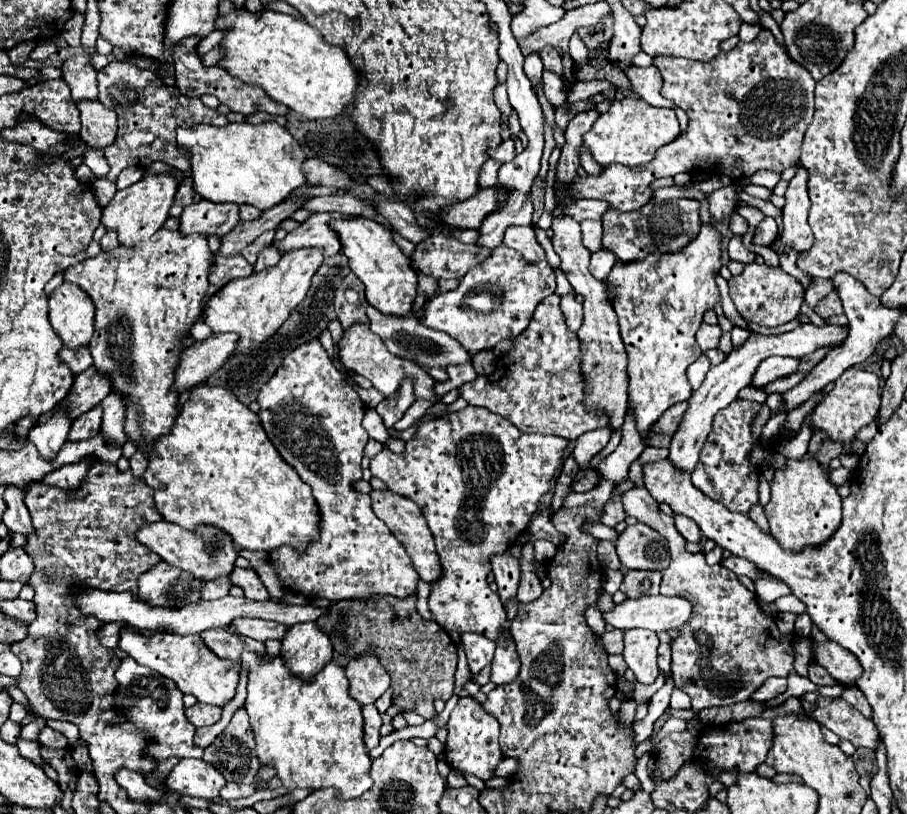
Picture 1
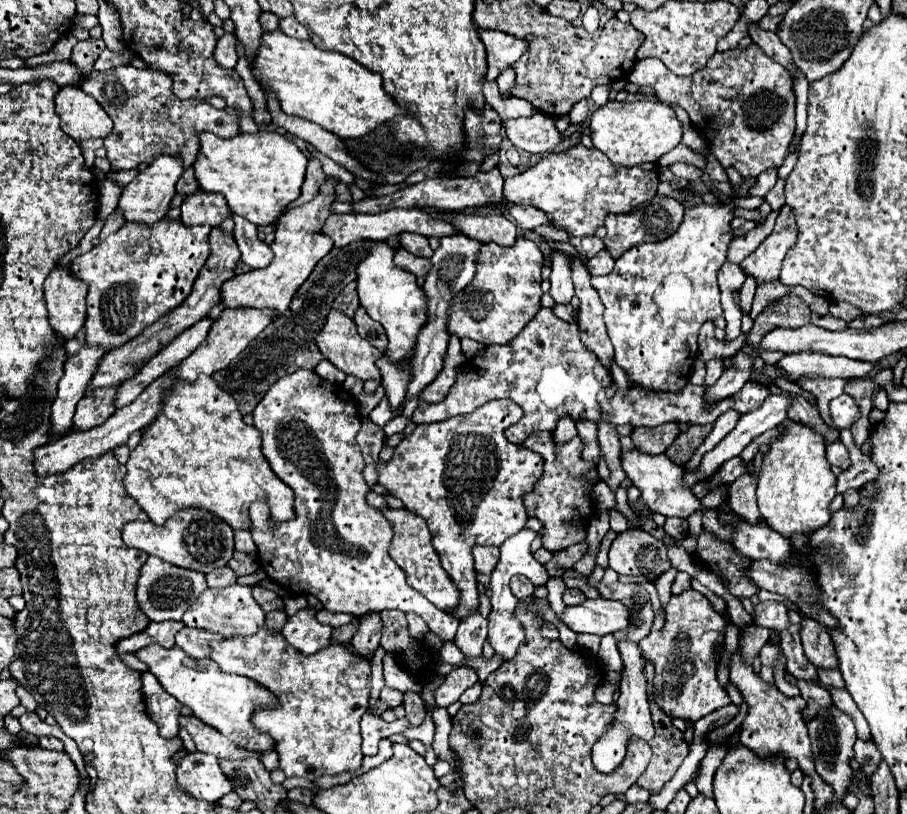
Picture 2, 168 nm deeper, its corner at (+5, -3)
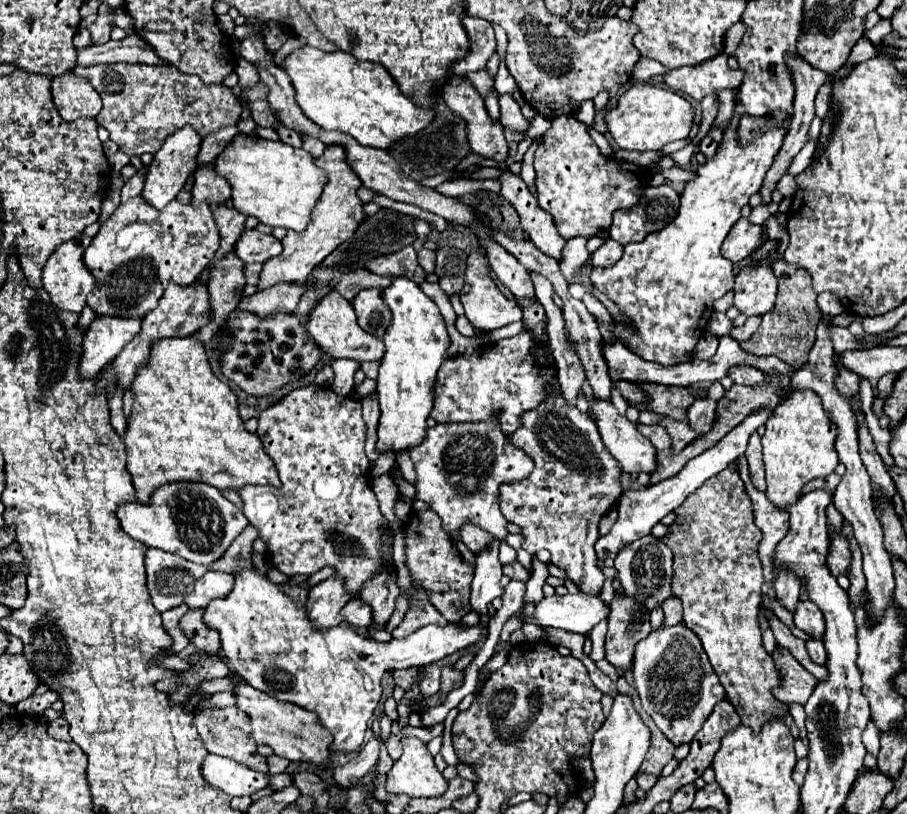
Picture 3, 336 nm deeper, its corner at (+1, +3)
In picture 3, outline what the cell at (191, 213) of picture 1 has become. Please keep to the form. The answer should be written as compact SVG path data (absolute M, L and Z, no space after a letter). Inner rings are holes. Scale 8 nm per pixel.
M215 162L199 166L193 176L193 204L225 204L229 200L231 186L223 176L215 174Z

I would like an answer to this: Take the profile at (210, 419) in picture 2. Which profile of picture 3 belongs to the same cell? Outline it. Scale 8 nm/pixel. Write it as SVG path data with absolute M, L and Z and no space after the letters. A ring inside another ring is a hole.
M163 338L151 344L149 362L139 368L129 388L135 394L131 416L123 434L127 470L133 476L133 486L139 502L149 502L151 490L167 482L193 480L205 482L219 490L239 490L245 484L271 484L279 486L277 470L271 458L265 454L257 434L245 430L243 420L237 414L237 398L231 388L221 382L207 362L205 348L195 338Z

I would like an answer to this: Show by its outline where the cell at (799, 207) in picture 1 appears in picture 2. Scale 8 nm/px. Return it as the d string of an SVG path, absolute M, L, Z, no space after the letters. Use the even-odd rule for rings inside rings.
M785 204L777 216L775 230L761 242L761 246L751 256L747 256L741 262L741 268L747 274L755 276L757 282L777 280L781 262L783 262L787 250L791 248L791 244L795 244L797 232L799 230L795 224L795 214Z

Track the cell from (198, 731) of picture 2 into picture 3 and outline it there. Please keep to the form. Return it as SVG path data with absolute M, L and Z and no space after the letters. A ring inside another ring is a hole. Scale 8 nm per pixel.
M211 708L211 710L201 710L199 714L195 714L195 726L203 738L205 748L211 754L217 756L225 756L231 758L235 762L245 764L251 770L269 774L267 770L267 760L257 752L257 744L251 742L251 720L247 718L247 714L237 714L235 708Z

